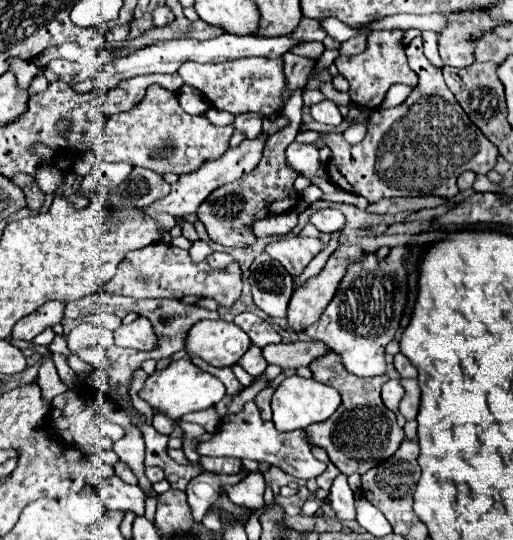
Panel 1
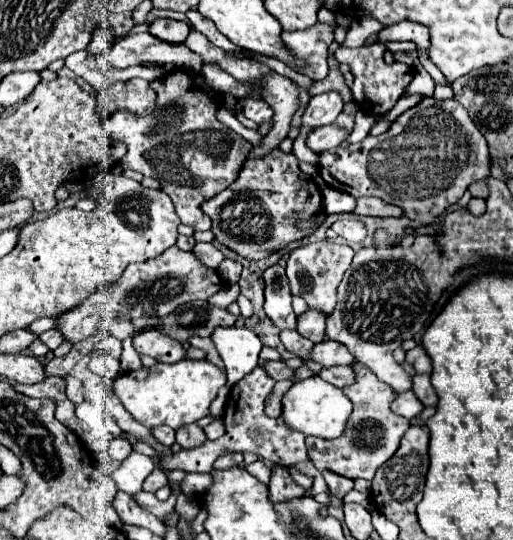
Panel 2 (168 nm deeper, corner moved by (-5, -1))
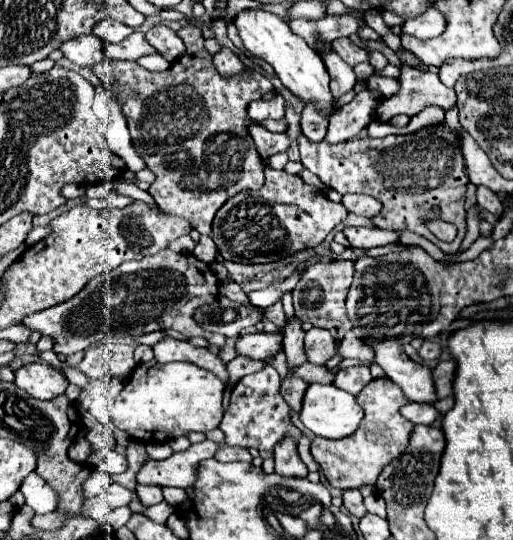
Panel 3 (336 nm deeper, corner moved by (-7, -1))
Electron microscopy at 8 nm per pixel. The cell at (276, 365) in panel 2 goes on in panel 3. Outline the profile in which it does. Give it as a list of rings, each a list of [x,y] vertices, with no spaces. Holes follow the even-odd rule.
[[[304,363],[304,365],[296,367],[296,369],[290,369],[288,371],[288,377],[300,377],[300,379],[310,381],[310,383],[332,383],[334,373],[328,371],[326,367]]]

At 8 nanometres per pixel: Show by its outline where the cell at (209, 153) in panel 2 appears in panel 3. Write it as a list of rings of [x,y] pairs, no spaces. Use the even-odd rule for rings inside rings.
[[[186,25],[178,35],[186,43],[186,53],[162,73],[146,71],[134,61],[110,59],[96,65],[94,73],[108,89],[114,85],[122,89],[122,113],[128,121],[132,145],[156,175],[148,193],[158,207],[188,219],[202,235],[210,235],[212,219],[226,199],[242,189],[260,189],[264,185],[262,157],[246,131],[250,123],[246,107],[274,87],[268,77],[250,69],[238,77],[220,77],[212,65],[212,55],[202,47],[202,33]]]

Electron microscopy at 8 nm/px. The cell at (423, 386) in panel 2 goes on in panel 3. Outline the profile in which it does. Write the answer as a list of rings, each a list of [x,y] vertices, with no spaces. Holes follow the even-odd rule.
[[[440,361],[432,369],[432,379],[438,399],[452,395],[452,375],[454,375],[454,361]]]

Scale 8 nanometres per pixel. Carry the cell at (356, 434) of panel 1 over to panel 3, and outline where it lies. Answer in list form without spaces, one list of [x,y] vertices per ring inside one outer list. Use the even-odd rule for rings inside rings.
[[[388,377],[372,379],[356,395],[356,401],[364,409],[364,419],[362,419],[360,427],[356,429],[356,433],[352,433],[350,437],[344,437],[340,441],[328,441],[322,437],[314,437],[312,447],[310,447],[314,461],[322,467],[324,477],[336,489],[352,489],[352,487],[358,489],[362,485],[374,485],[378,479],[378,473],[392,459],[396,459],[396,455],[404,453],[410,431],[414,429],[414,425],[410,421],[406,421],[398,411],[402,405],[408,403],[408,399],[404,397],[402,389]]]

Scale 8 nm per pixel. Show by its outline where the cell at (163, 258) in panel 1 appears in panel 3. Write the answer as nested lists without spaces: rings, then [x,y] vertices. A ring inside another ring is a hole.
[[[164,249],[162,253],[144,257],[140,261],[122,263],[114,271],[94,277],[72,299],[32,313],[32,317],[26,317],[22,323],[34,331],[40,331],[42,335],[50,335],[54,339],[54,351],[64,355],[82,351],[108,335],[136,337],[162,327],[180,331],[186,337],[204,337],[212,345],[222,347],[226,337],[204,331],[192,319],[196,307],[212,303],[218,297],[218,285],[220,281],[212,273],[210,265],[190,253],[174,253],[172,249]],[[60,339],[64,339],[64,343],[60,343]]]

